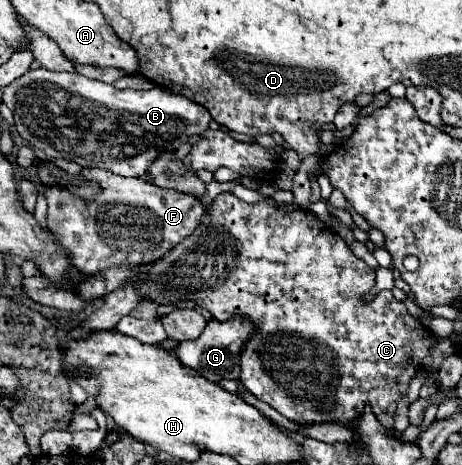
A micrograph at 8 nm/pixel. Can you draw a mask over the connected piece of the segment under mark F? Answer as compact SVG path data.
M83 169L83 177L97 181L103 187L103 193L91 203L71 195L69 191L45 191L49 203L47 227L55 235L57 245L69 255L73 267L81 273L91 275L111 267L155 263L191 235L205 215L203 203L193 195L159 189L147 181L127 179L103 169Z

